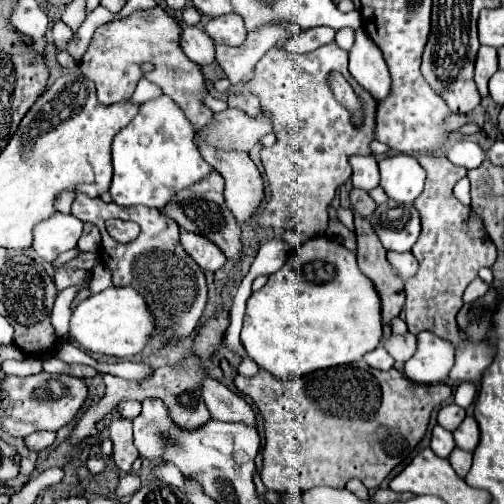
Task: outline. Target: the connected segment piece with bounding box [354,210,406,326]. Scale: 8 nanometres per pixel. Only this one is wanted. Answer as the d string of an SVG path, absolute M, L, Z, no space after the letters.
M354 210L354 224L356 224L356 240L358 240L358 266L360 270L372 280L372 284L380 292L382 300L382 320L384 324L392 324L394 318L400 316L404 308L404 282L392 264L386 260L386 250L374 232L368 218L362 218Z

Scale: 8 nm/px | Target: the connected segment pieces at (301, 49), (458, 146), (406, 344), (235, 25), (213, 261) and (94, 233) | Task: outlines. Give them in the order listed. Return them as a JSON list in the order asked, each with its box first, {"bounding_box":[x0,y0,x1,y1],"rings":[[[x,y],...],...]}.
[{"bounding_box":[284,26,334,54],"rings":[[[318,26],[318,28],[310,28],[310,30],[302,30],[296,36],[292,36],[288,40],[288,44],[284,46],[284,50],[288,52],[296,52],[296,54],[306,54],[310,50],[316,50],[324,44],[334,42],[334,30],[326,28],[326,26]]]},{"bounding_box":[446,140,484,168],"rings":[[[454,140],[452,142],[452,148],[446,152],[448,160],[452,160],[454,164],[458,166],[464,166],[464,168],[476,168],[482,160],[484,160],[484,152],[482,148],[472,142],[472,140]]]},{"bounding_box":[384,334,416,362],"rings":[[[406,334],[406,336],[390,336],[384,342],[384,348],[388,350],[388,354],[396,360],[396,362],[408,362],[414,356],[416,350],[416,336],[414,334]]]},{"bounding_box":[206,14,246,46],"rings":[[[226,14],[220,18],[212,18],[206,24],[206,32],[212,40],[226,46],[238,46],[246,40],[246,26],[244,20],[236,14]]]},{"bounding_box":[180,232,226,272],"rings":[[[182,232],[180,244],[194,258],[194,262],[200,264],[200,268],[204,272],[214,272],[214,270],[222,268],[224,262],[226,262],[222,250],[216,244],[212,244],[210,240],[206,240],[204,236],[190,234],[190,232]]]},{"bounding_box":[78,224,102,252],"rings":[[[84,224],[84,234],[82,234],[82,238],[80,238],[80,246],[78,246],[78,248],[84,250],[84,252],[90,252],[90,250],[98,252],[100,240],[102,240],[100,230],[98,230],[94,224]]]}]

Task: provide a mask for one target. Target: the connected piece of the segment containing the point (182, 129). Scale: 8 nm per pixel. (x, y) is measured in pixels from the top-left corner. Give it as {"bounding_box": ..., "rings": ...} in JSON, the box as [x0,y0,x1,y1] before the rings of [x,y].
{"bounding_box":[110,94,214,208],"rings":[[[162,94],[154,100],[142,102],[134,120],[122,128],[112,142],[114,178],[110,194],[120,206],[148,206],[164,208],[180,190],[204,180],[214,168],[202,160],[194,144],[194,130],[188,124],[178,104]]]}

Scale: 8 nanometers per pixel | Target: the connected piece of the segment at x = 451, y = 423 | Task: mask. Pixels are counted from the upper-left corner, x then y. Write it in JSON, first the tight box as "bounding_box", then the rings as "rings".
{"bounding_box":[438,404,466,430],"rings":[[[448,404],[448,406],[442,406],[440,412],[438,412],[438,424],[446,430],[456,430],[460,426],[460,422],[464,420],[466,412],[464,408],[456,406],[456,404]]]}

